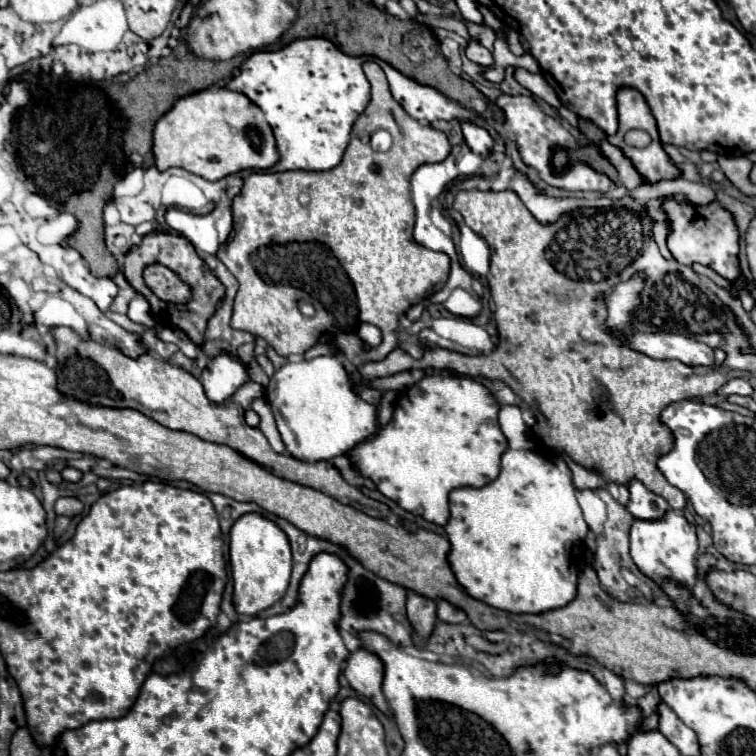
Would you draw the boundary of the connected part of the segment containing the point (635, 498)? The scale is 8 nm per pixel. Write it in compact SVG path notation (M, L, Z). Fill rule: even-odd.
M630 479L628 491L630 491L630 499L626 507L636 519L660 519L660 515L664 515L664 511L668 509L668 503L664 501L664 497L652 493L638 479Z

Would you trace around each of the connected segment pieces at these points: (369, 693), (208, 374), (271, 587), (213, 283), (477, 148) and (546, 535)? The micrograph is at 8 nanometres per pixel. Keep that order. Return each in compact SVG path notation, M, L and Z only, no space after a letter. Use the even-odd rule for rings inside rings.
M354 651L344 667L344 675L352 689L372 701L384 715L390 715L388 701L382 693L382 679L384 679L384 663L372 651Z
M218 353L216 357L212 357L200 375L206 397L214 403L230 399L248 381L250 377L244 365L240 361L234 361L226 353Z
M260 513L242 515L230 529L230 567L234 577L234 605L240 615L258 615L272 607L284 597L292 571L292 549L286 533Z
M158 231L158 233L148 233L148 235L144 235L144 239L142 239L142 243L140 243L140 245L138 245L138 247L132 247L132 249L130 249L130 251L128 251L128 253L126 253L126 263L124 263L124 275L126 275L126 279L128 279L128 283L130 283L130 285L132 285L132 287L134 287L134 289L136 289L136 291L138 291L138 293L142 293L142 295L144 295L144 297L146 297L146 299L148 299L148 303L150 303L150 307L152 307L152 315L154 315L154 319L156 319L156 323L160 323L160 325L172 325L172 327L178 327L178 329L182 329L182 331L184 331L184 333L186 333L186 335L188 335L188 337L190 337L190 341L192 341L192 343L196 343L196 345L200 345L200 343L202 343L202 337L204 337L204 329L206 329L206 323L208 323L208 319L210 319L210 317L212 317L212 313L214 313L214 311L216 311L216 305L218 305L218 301L220 301L220 299L222 299L222 297L224 297L224 285L222 285L222 283L220 283L220 281L218 281L218 277L216 277L216 275L214 275L214 273L212 273L212 271L210 271L210 267L208 267L208 265L206 265L206 263L204 263L204 261L202 261L202 259L200 259L200 257L198 257L198 253L196 253L196 249L194 249L194 247L192 247L192 243L190 243L190 241L188 241L188 239L186 239L186 237L184 237L184 235L174 235L174 233L162 233L162 231ZM154 263L160 263L160 265L164 265L164 267L168 267L168 269L172 269L172 271L176 271L176 275L178 275L178 277L180 277L180 279L182 279L182 281L184 281L184 283L186 283L186 285L190 285L190 289L192 289L192 297L190 297L190 301L188 301L188 303L186 303L186 305L174 305L174 303L172 303L172 305L170 305L170 303L162 303L162 301L160 301L160 299L158 299L158 297L146 297L146 283L144 283L144 277L142 277L142 273L144 273L144 269L146 269L146 267L148 267L148 265L154 265Z
M462 121L462 133L464 133L464 139L466 139L468 147L474 153L484 157L484 155L488 155L492 151L492 137L484 127L468 123L468 121Z
M500 405L498 421L510 443L510 449L502 455L500 475L486 487L460 487L450 493L450 521L446 533L452 543L452 571L456 571L456 579L468 587L474 599L487 605L512 613L544 613L564 607L576 597L576 577L588 525L576 501L566 461L552 449L548 449L548 459L542 453L522 449L538 447L538 441L526 433L522 409L516 405Z

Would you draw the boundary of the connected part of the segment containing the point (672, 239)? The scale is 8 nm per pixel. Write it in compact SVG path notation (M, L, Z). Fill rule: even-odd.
M666 201L664 211L668 215L668 221L672 223L670 237L668 237L668 249L672 251L674 259L692 265L692 263L702 263L712 267L716 273L726 277L730 283L740 275L740 265L738 265L738 229L732 221L732 215L722 209L718 203L710 203L708 207L698 207L690 203L676 203L676 201Z

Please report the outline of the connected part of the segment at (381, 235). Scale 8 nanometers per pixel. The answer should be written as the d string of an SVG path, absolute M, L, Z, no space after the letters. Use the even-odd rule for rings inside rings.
M366 61L364 63L364 73L372 85L372 99L366 107L366 111L358 117L358 121L354 123L354 129L352 129L352 139L348 143L348 149L344 153L344 159L340 165L336 165L334 169L328 169L328 171L284 171L284 173L252 173L246 181L244 181L244 187L242 191L234 197L232 201L232 215L234 215L234 229L232 229L232 237L226 241L226 245L220 247L218 251L218 257L220 261L230 269L230 273L238 279L240 287L238 287L238 293L236 293L236 299L234 299L234 315L232 315L232 327L236 329L242 329L242 331L248 331L256 337L262 337L266 339L274 351L278 355L284 355L284 357L290 357L290 355L302 355L304 351L308 351L310 347L314 347L318 343L318 337L320 333L324 331L332 331L336 333L336 349L342 351L346 355L346 359L354 365L354 367L362 367L364 363L370 363L370 361L382 361L392 349L398 347L398 341L394 337L394 329L398 325L398 315L402 315L410 305L414 305L416 301L424 299L426 295L432 295L436 291L440 291L444 287L444 283L448 281L448 275L450 275L450 257L442 251L436 253L436 261L434 261L434 251L424 247L424 245L418 245L412 237L412 229L414 229L414 203L412 203L412 193L410 193L410 177L412 177L412 171L422 165L422 163L436 163L440 159L444 159L450 151L450 141L448 137L440 131L440 129L434 129L432 125L422 125L420 121L412 119L392 97L390 89L388 89L388 81L386 81L386 75L382 71L382 67L376 63L376 61ZM378 129L384 129L392 135L394 143L392 147L386 151L386 153L378 153L374 151L370 145L362 143L360 141L360 135L364 131L378 131ZM300 299L308 299L310 303L314 303L316 307L316 315L314 317L304 317L296 303ZM360 323L372 323L376 325L380 331L382 331L382 343L370 351L364 351L362 349L362 341L354 335L358 325Z

